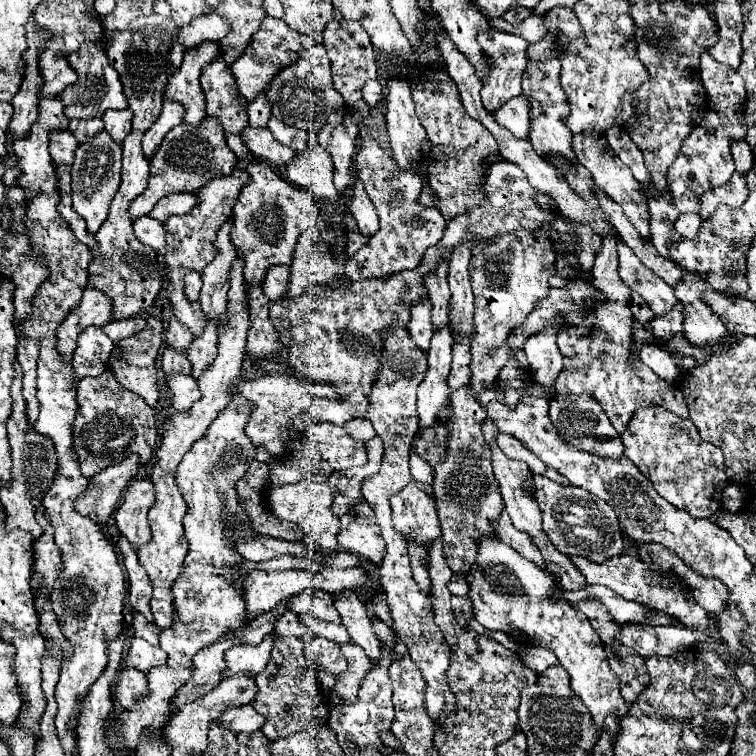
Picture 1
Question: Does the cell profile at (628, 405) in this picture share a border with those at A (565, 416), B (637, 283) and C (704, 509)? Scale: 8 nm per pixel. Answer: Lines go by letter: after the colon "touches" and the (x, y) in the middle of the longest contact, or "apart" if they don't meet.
A: touches (599, 405)
B: touches (618, 269)
C: touches (649, 404)

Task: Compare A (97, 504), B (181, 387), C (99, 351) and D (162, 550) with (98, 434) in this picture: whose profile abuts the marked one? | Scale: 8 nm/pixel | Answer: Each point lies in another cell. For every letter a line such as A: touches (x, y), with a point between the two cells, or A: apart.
A: touches (119, 462)
B: apart
C: touches (92, 375)
D: touches (157, 445)

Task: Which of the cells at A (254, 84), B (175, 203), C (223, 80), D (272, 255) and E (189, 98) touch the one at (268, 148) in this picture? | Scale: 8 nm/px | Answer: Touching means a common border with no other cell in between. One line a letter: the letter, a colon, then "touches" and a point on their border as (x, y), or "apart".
A: apart
B: apart
C: touches (244, 141)
D: touches (265, 161)
E: apart

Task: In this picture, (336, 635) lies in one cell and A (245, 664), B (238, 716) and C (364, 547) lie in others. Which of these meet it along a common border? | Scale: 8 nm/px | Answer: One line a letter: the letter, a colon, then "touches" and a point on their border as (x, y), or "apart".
A: apart
B: apart
C: apart

